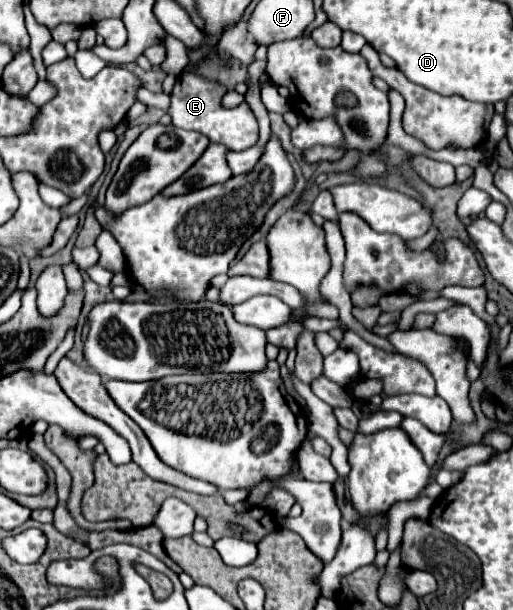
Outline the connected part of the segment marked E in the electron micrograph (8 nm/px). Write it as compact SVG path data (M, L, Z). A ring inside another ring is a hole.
M180 74L176 78L176 86L170 94L172 102L168 108L168 114L172 116L172 124L184 130L194 130L202 132L204 136L210 138L210 142L222 142L230 150L248 150L256 146L258 142L258 122L246 102L242 102L236 108L222 108L220 98L226 92L226 88L204 80L194 74Z

